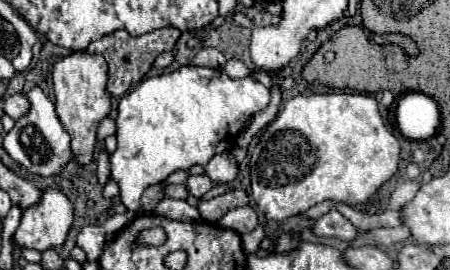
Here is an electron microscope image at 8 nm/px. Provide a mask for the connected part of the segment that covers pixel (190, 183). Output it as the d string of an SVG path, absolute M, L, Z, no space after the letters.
M191 175L191 177L187 179L185 187L187 187L189 195L193 195L195 199L201 199L201 197L213 187L213 183L211 183L211 179L209 179L207 175L197 175L197 177Z

